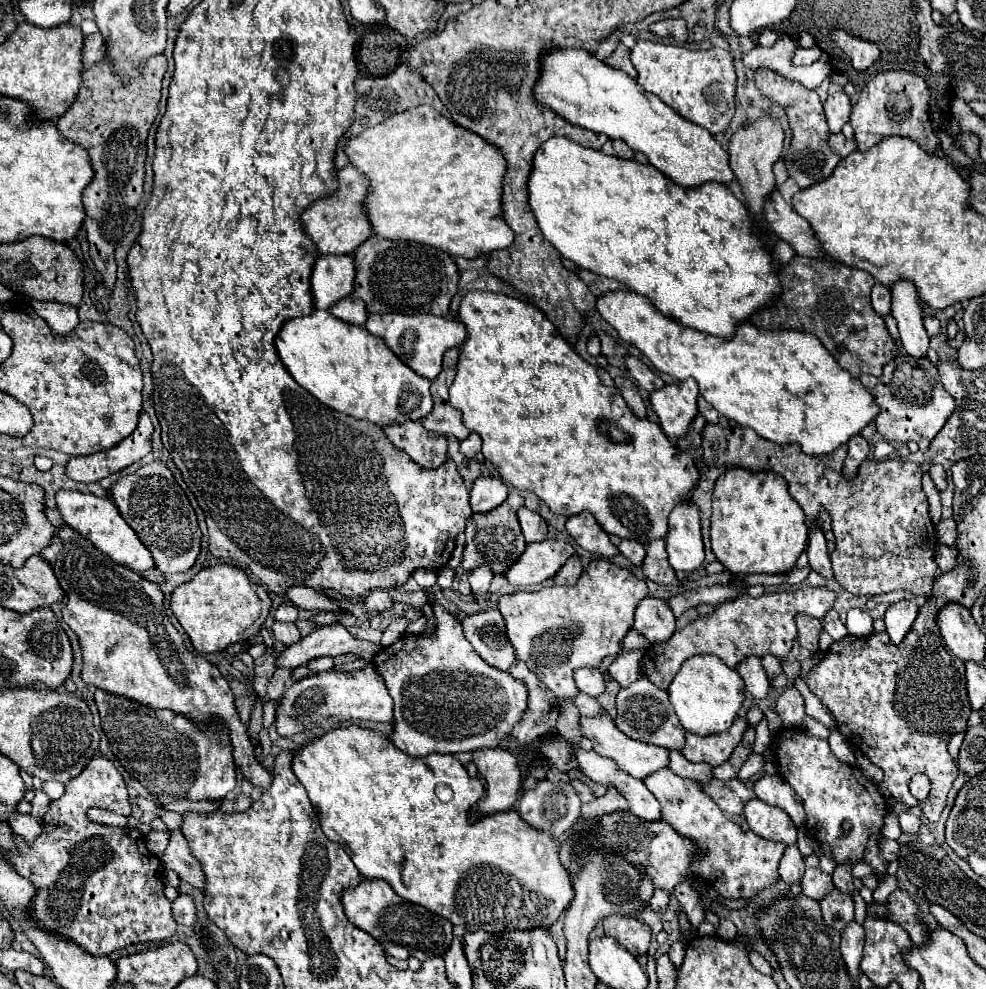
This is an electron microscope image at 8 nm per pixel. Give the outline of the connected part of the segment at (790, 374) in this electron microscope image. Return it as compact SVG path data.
M632 291L606 293L596 301L596 307L600 315L618 331L620 339L638 347L642 355L646 355L654 363L656 369L668 373L678 381L694 377L700 393L724 417L736 421L742 427L754 429L760 437L774 443L798 443L806 455L832 453L836 447L848 443L850 437L858 435L880 413L870 391L846 369L842 369L838 361L828 353L828 349L820 343L820 339L812 337L810 333L766 331L754 327L752 323L742 323L736 329L736 337L726 341L722 337L678 325L678 321L660 313L652 305L652 301L648 301L648 297Z

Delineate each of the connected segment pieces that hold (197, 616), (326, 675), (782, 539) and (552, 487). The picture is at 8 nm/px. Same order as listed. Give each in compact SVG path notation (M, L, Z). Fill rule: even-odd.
M216 565L202 569L192 581L178 585L172 591L170 597L170 609L178 623L184 627L184 631L190 635L190 641L198 653L214 653L214 651L224 651L228 645L238 643L238 641L248 641L252 639L260 627L264 625L268 611L270 611L270 597L262 585L256 584L242 571L240 567L234 565Z
M366 665L360 671L342 673L342 671L324 671L308 675L304 679L292 681L286 685L284 695L276 705L276 731L280 737L292 737L314 727L332 727L350 719L368 719L380 723L392 723L392 697L386 689L384 679L378 675L376 667Z
M730 467L716 479L712 491L710 539L718 561L734 575L788 571L808 545L806 515L788 493L782 475Z
M468 293L462 299L460 305L460 313L458 319L466 323L466 331L468 331L468 339L462 345L460 351L460 361L458 361L458 373L454 377L454 383L450 385L450 405L456 407L458 411L462 411L462 421L470 431L480 433L482 437L482 455L496 467L496 471L502 475L502 479L506 483L510 483L512 487L520 489L520 491L532 491L536 493L548 507L552 513L570 517L582 511L590 511L594 515L594 519L600 523L600 527L608 533L608 535L616 535L620 539L634 539L642 545L648 545L654 539L662 539L668 535L668 515L670 511L678 505L684 503L692 497L694 487L700 481L698 469L694 467L692 459L688 459L684 453L678 453L676 445L666 437L666 433L650 419L640 419L632 413L632 409L620 401L620 405L614 401L618 395L618 389L612 381L612 377L608 375L606 369L598 369L594 365L590 365L588 361L584 361L572 345L568 345L568 341L558 333L558 329L546 319L546 315L536 309L536 305L508 297L504 293Z

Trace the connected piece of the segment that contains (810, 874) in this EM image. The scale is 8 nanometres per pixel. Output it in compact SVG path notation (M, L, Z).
M818 867L816 869L806 869L806 873L800 879L800 885L802 885L802 889L806 889L806 895L816 899L816 901L826 897L834 889L832 877L822 873Z

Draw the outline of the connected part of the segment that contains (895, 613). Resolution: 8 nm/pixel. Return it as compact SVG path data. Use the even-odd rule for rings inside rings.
M902 599L888 607L884 621L886 621L886 631L894 643L900 643L906 637L916 615L918 615L918 605L912 599Z

